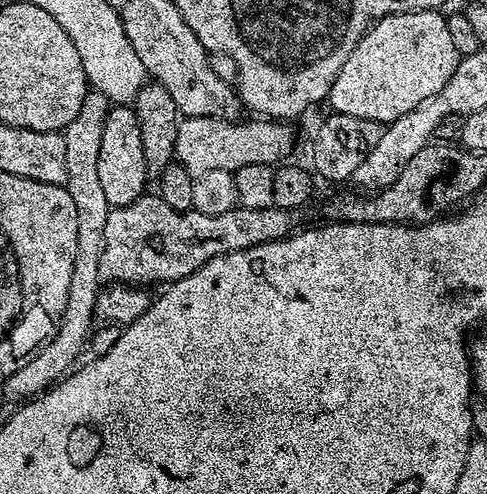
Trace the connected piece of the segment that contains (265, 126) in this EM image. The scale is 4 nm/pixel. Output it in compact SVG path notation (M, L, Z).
M197 116L183 118L176 128L176 148L174 161L185 168L192 178L205 176L205 172L245 168L245 164L282 163L295 146L295 134L283 120L255 120L243 122L229 118L210 118Z

